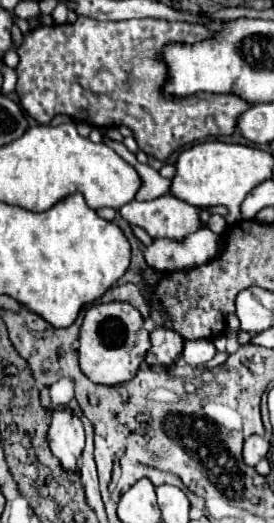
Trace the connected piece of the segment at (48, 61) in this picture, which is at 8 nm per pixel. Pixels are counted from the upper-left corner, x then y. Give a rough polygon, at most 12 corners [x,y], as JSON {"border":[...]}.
{"border":[[163,19],[39,25],[19,105],[127,125],[167,161],[233,135],[239,95],[163,91],[163,47],[211,39]]}

